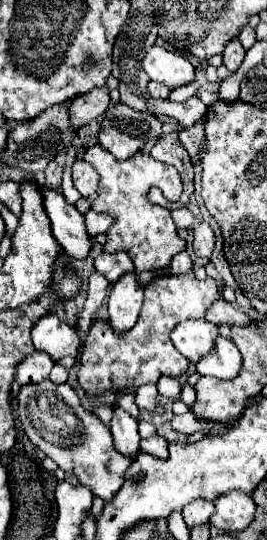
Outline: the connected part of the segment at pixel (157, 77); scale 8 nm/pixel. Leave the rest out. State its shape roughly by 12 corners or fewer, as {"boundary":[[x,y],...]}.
{"boundary":[[158,45],[148,49],[144,71],[178,89],[196,79],[184,55]]}

